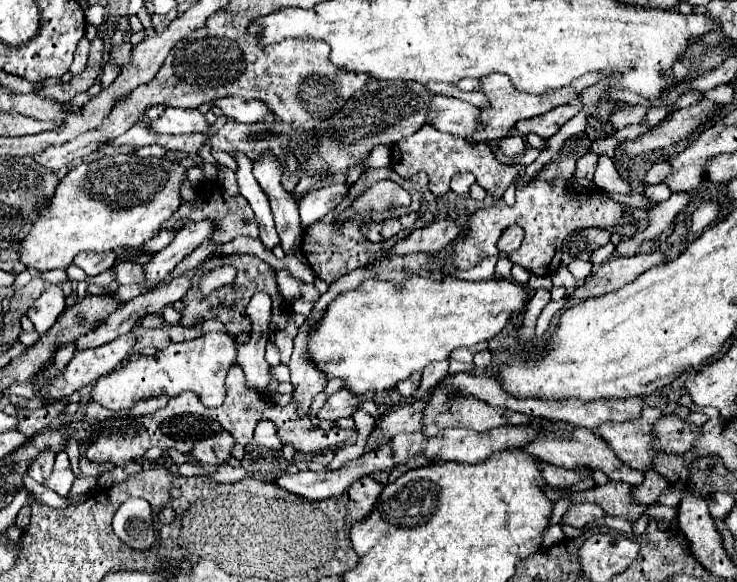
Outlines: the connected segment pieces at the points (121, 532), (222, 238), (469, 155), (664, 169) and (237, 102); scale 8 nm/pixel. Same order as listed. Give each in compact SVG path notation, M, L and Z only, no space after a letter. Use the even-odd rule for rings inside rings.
M126 499L112 521L114 533L134 549L150 549L156 541L152 509L146 499Z
M216 179L216 181L200 181L200 185L196 185L196 197L194 201L184 201L180 203L176 215L172 215L172 219L168 219L168 223L164 223L162 229L168 229L168 231L176 231L178 229L178 221L180 219L188 219L188 221L202 221L202 219L212 219L216 223L216 229L212 233L212 241L216 243L226 243L226 241L232 241L234 237L238 235L244 235L244 237L252 237L252 239L258 239L258 225L256 225L256 219L254 219L254 213L248 205L248 201L242 197L242 195L236 195L236 197L230 197L222 183Z
M424 125L414 135L406 137L406 139L400 139L398 143L392 145L392 167L396 169L396 173L400 177L412 177L414 173L424 171L428 175L428 189L436 197L440 197L440 195L450 191L448 183L450 183L454 173L464 173L464 171L474 173L478 183L490 195L494 195L496 199L500 199L504 195L506 187L512 183L512 179L516 179L519 175L519 167L517 165L508 166L498 163L486 143L470 145L462 137L436 131L432 125Z
M662 161L662 163L656 163L656 165L652 165L644 175L642 175L642 183L644 185L648 185L648 183L660 183L666 175L668 175L668 171L670 171L670 165L668 165L668 161Z
M240 97L216 99L214 105L220 107L226 117L236 119L240 123L258 123L266 113L270 113L270 109L264 103L260 103L260 101L246 101L246 99L240 99Z

